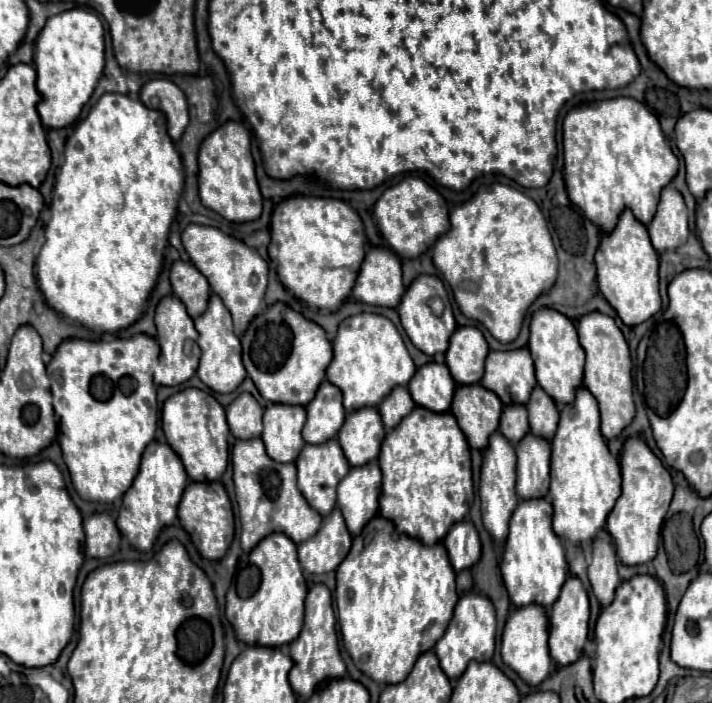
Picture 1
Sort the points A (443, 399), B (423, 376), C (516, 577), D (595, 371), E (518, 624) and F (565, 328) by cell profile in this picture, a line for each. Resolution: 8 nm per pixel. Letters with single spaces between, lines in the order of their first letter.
A B
C
D
E
F

